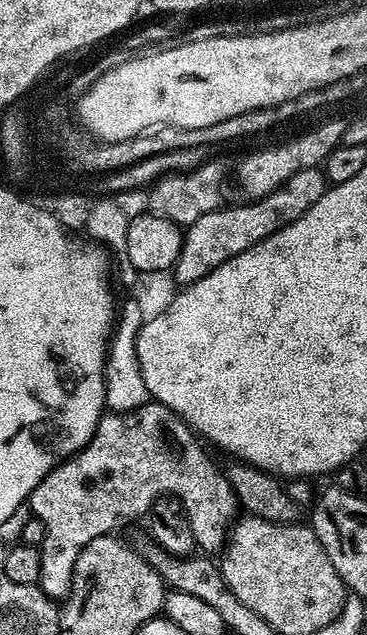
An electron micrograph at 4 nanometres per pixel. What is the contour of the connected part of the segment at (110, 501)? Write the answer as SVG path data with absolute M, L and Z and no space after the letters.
M157 402L146 403L131 412L107 411L90 441L75 456L69 456L56 465L30 495L28 508L31 508L32 516L44 524L44 538L40 545L40 576L37 582L43 594L55 602L61 601L70 592L76 558L80 558L84 546L88 546L92 538L113 533L118 530L114 528L137 516L138 519L145 517L152 502L166 497L176 499L184 506L188 514L188 526L192 526L195 545L199 549L203 548L203 553L217 553L228 539L230 525L239 515L240 505L225 471L221 467L218 469L206 457L201 446L199 437L187 428L175 412Z

